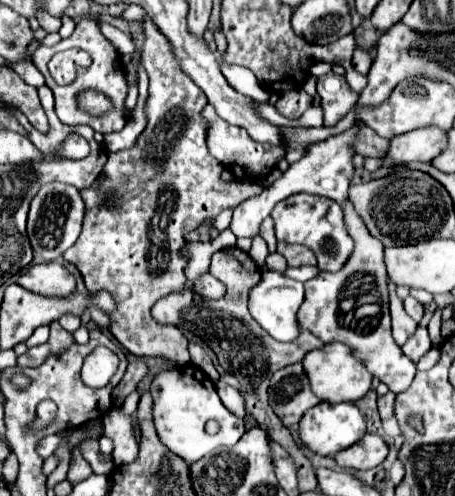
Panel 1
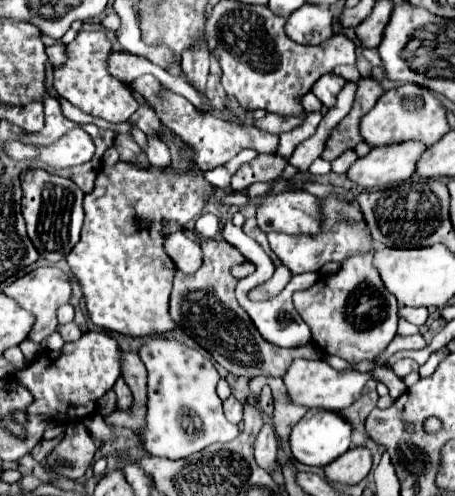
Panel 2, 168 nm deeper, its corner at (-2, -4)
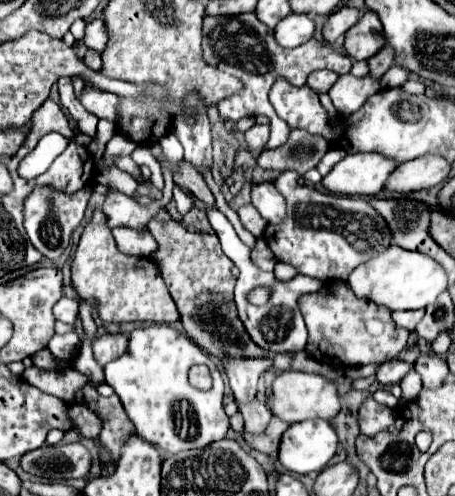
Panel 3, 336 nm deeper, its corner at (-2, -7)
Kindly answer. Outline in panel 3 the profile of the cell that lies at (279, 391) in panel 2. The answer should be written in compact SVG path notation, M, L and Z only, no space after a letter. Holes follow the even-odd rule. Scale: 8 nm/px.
M272 417L268 427L266 427L266 433L262 435L250 435L250 433L242 433L242 439L256 451L260 453L266 453L270 455L272 459L276 459L276 453L278 453L278 445L280 445L280 439L282 439L282 433L288 429L288 423L280 421L278 417Z

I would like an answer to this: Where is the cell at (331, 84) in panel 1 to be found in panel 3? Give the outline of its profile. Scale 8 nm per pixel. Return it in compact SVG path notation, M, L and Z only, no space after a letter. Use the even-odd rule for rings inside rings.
M314 71L314 73L308 75L306 85L312 87L314 91L322 93L322 91L328 91L334 85L336 79L338 79L338 75L334 71Z

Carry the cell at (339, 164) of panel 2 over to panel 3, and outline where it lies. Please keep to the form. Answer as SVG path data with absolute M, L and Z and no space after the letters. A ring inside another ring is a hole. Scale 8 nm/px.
M330 147L330 151L320 159L320 163L318 163L318 171L320 171L320 175L328 175L328 171L332 171L332 167L340 161L340 159L344 159L346 157L346 153L340 149L340 147Z

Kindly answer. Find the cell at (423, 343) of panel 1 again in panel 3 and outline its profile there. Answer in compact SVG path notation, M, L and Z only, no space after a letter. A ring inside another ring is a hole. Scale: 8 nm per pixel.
M398 359L386 361L386 363L382 363L380 369L376 371L376 381L378 381L380 385L394 385L394 383L398 383L408 371L412 371L412 369L414 369L412 363L404 363L404 361L398 361Z

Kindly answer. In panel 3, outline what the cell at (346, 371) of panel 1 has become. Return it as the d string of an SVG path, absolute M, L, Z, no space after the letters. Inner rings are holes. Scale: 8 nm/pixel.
M284 371L272 381L272 395L268 397L270 413L286 423L306 421L306 419L332 419L340 411L340 399L336 385L320 375L302 373L302 371Z

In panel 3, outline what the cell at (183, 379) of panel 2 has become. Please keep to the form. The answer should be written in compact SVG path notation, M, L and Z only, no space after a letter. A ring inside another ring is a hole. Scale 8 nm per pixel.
M172 325L138 327L128 337L126 355L110 361L104 367L106 383L120 397L126 415L136 427L136 433L162 449L164 453L180 453L188 449L202 449L226 437L228 415L222 407L224 383L216 363L186 335ZM204 363L212 373L210 391L190 387L188 369Z

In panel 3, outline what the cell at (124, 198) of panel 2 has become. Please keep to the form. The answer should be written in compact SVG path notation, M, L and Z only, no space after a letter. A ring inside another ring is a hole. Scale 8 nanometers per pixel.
M102 209L94 211L92 221L86 225L76 247L76 255L72 259L72 287L82 299L98 299L98 315L104 323L176 323L180 319L178 309L156 265L148 257L130 257L116 249L114 237L106 227ZM144 263L150 263L150 267L144 267Z

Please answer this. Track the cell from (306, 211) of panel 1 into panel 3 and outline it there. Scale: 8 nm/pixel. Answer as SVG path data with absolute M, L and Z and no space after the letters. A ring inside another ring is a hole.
M272 183L252 185L250 195L252 195L252 205L260 211L260 215L268 223L280 223L286 217L286 201Z

